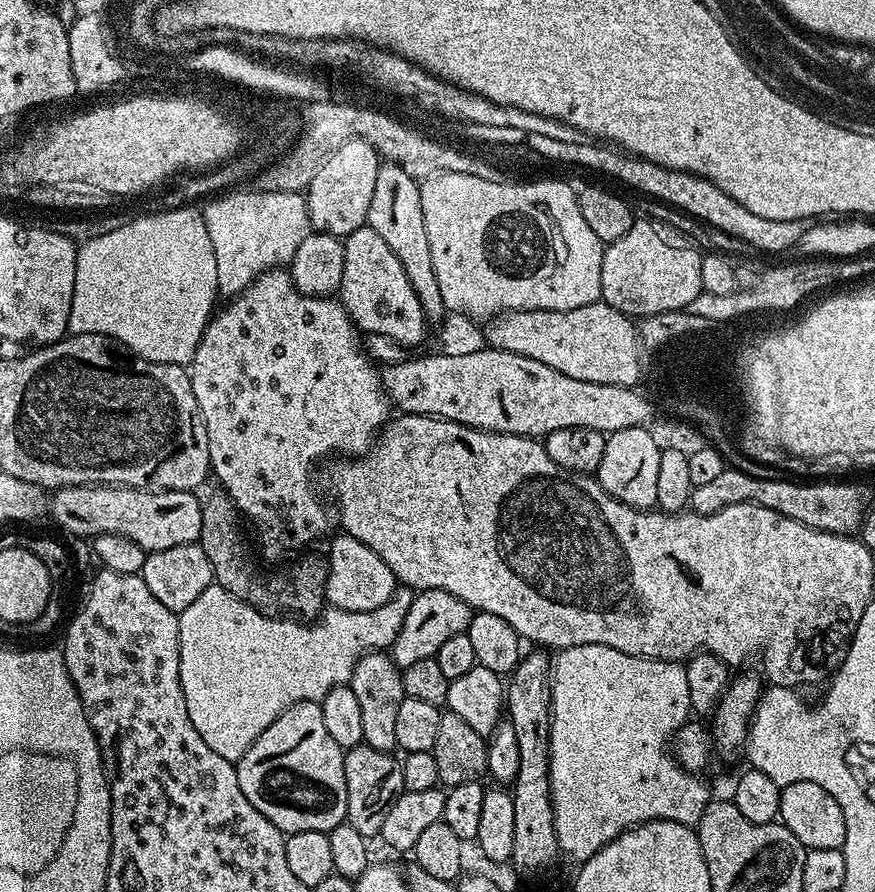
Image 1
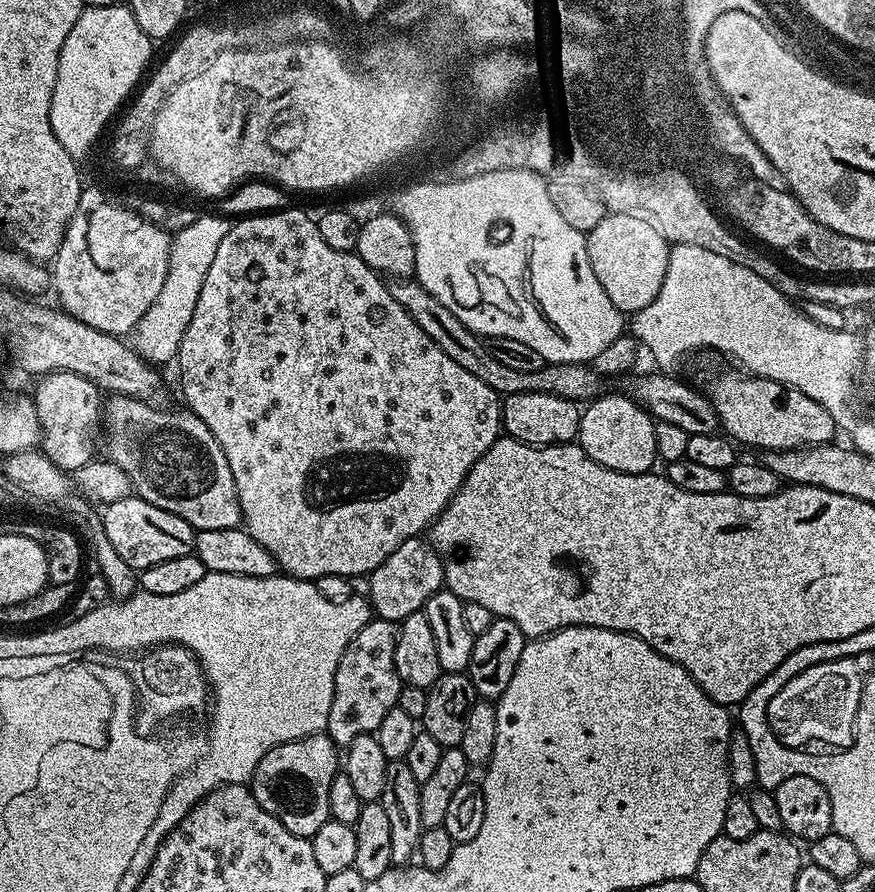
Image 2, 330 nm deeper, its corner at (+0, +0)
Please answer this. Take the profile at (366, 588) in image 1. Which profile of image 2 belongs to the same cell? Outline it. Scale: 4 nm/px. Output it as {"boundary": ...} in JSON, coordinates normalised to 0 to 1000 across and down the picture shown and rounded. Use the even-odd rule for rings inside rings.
{"boundary":[[[488,604],[465,605],[455,612],[455,617],[450,617],[450,621],[446,621],[446,626],[441,626],[441,630],[437,630],[437,635],[425,640],[418,654],[418,668],[426,687],[433,694],[456,697],[481,685],[485,676],[509,658],[507,628]]]}

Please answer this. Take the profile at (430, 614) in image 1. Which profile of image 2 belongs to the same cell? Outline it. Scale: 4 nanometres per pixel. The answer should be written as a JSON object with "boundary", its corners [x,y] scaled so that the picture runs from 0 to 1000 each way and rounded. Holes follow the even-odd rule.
{"boundary":[[[426,693],[395,724],[382,756],[382,783],[373,823],[386,836],[402,834],[411,825],[424,825],[437,814],[437,805],[454,793],[459,770],[450,747],[454,696]]]}

